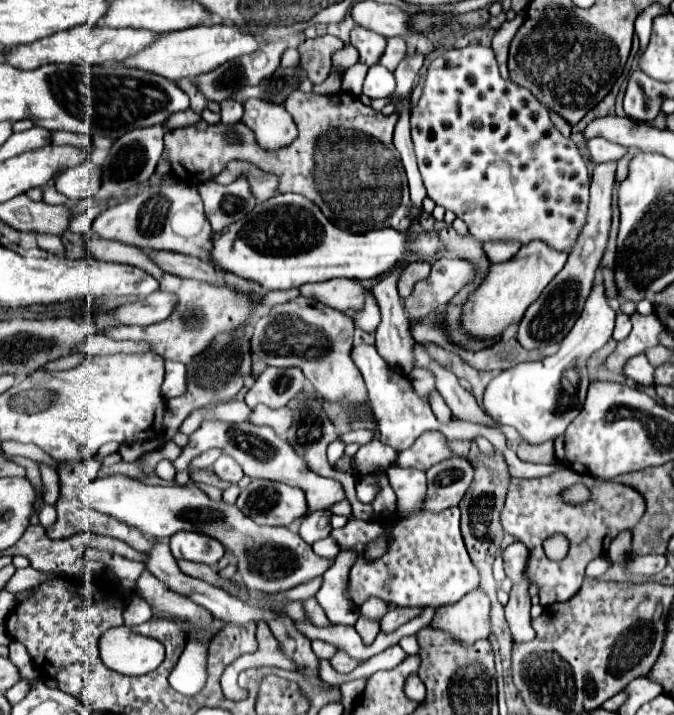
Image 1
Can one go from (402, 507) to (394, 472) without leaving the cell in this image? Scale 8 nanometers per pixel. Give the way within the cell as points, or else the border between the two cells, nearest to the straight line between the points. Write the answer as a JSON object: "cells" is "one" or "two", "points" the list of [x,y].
{"cells":"one","points":[[410,489]]}

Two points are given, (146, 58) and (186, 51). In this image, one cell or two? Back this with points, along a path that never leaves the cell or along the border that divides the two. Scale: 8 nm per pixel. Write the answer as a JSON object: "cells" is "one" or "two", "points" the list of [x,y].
{"cells":"one","points":[[166,56]]}

